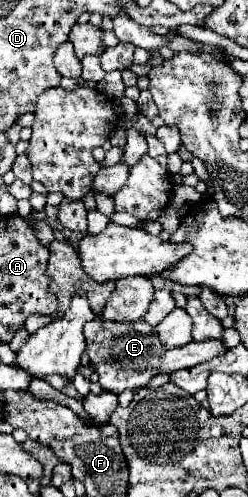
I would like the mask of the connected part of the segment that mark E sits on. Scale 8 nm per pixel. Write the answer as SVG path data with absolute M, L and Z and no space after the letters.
M97 317L85 323L85 339L89 361L99 373L101 389L115 395L145 387L155 377L153 371L157 371L157 363L161 363L161 355L167 351L161 339L153 335L153 327L141 319L135 323L113 323Z

